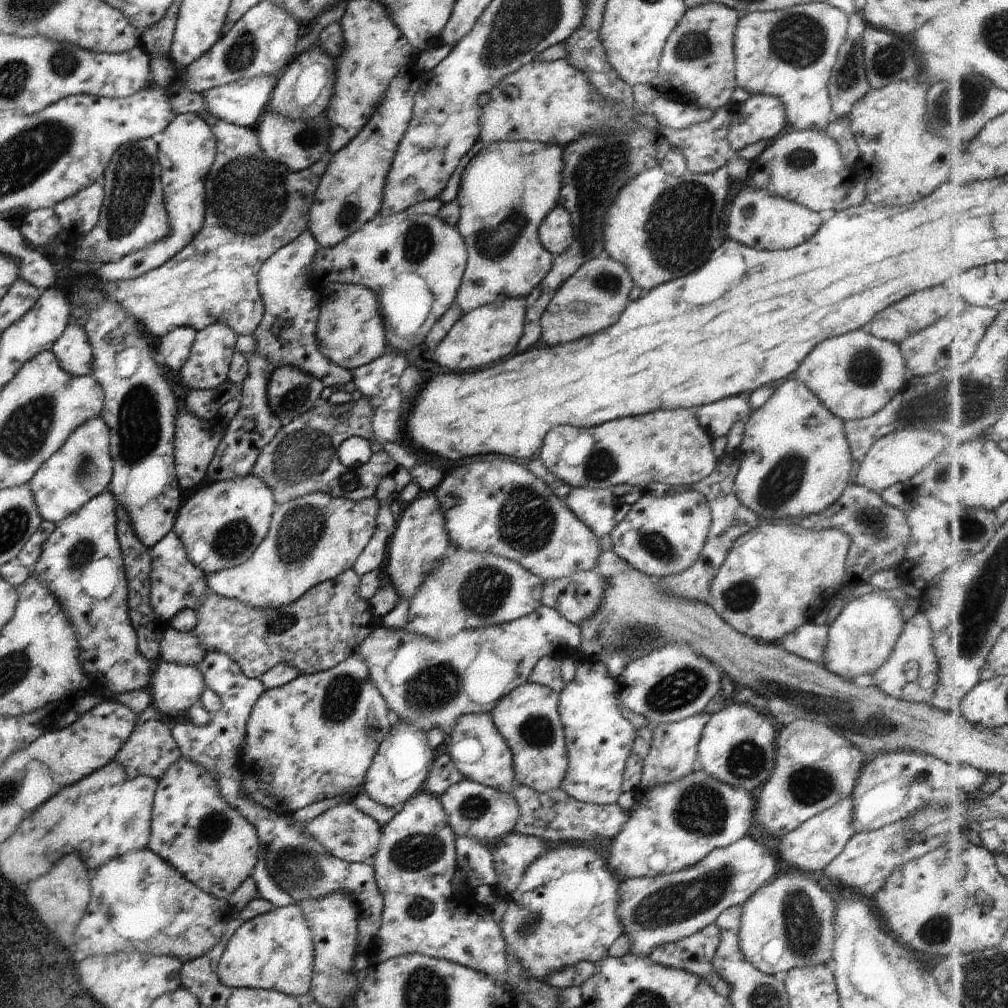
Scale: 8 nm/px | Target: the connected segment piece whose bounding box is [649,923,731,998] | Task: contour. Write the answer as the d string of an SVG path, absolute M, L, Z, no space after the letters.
M714 923L682 940L653 948L649 957L654 963L685 970L704 979L719 995L730 994L731 986L713 969L712 961L720 942L720 927Z

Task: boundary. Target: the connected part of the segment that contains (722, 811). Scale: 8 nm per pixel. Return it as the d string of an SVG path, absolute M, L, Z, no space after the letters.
M696 769L688 776L659 785L646 792L634 794L636 805L624 830L613 838L608 852L607 865L622 881L640 877L669 875L700 862L709 852L745 837L753 822L755 801L747 790L721 783Z

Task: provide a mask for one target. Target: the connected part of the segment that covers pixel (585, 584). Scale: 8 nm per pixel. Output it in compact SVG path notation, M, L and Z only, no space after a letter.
M578 571L567 577L543 581L541 604L553 608L566 620L579 626L581 620L597 611L606 588L605 580L596 571Z

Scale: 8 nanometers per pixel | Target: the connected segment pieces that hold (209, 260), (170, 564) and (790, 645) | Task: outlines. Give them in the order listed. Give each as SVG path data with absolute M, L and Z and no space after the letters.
M176 76L166 90L170 107L176 115L198 115L206 121L215 136L217 151L205 180L204 224L200 232L168 262L135 279L100 280L99 291L103 299L112 299L121 304L127 315L143 324L145 331L156 341L178 327L190 327L198 332L214 323L227 324L237 335L252 335L264 316L263 300L258 288L260 267L274 252L298 238L308 227L308 212L314 202L315 190L326 172L328 158L322 158L312 166L293 173L287 166L275 163L262 152L255 128L239 127L210 114L203 96L188 90L181 78Z
M170 531L160 542L151 549L151 593L149 601L157 616L167 623L177 612L184 609L196 608L201 603L203 596L210 593L205 574L188 560L183 542Z
M814 622L801 624L778 641L778 646L792 654L816 664L823 664L823 652L827 641L827 627Z

